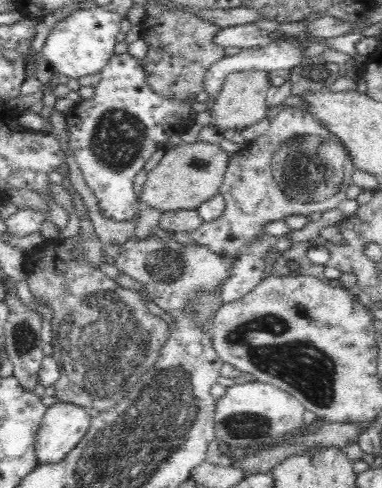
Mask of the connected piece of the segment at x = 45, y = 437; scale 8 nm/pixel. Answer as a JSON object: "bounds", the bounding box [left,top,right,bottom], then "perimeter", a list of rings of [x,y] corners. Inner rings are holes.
{"bounds":[36,401,91,464],"perimeter":[[[59,401],[48,406],[36,438],[39,464],[58,464],[87,436],[91,416],[82,406]]]}

